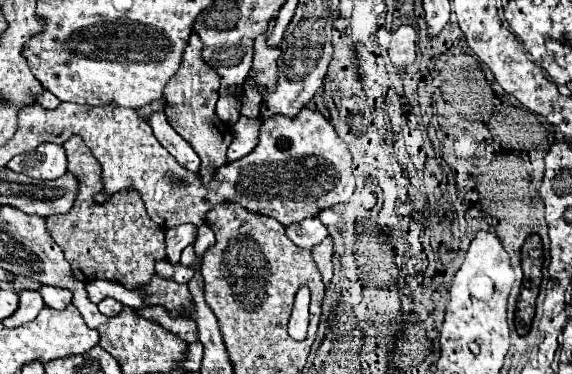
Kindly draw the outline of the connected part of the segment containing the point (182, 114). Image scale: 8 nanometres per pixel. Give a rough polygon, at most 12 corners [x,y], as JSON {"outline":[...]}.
{"outline":[[191,35],[163,89],[169,125],[201,157],[208,183],[231,127],[215,115],[219,75]]}

